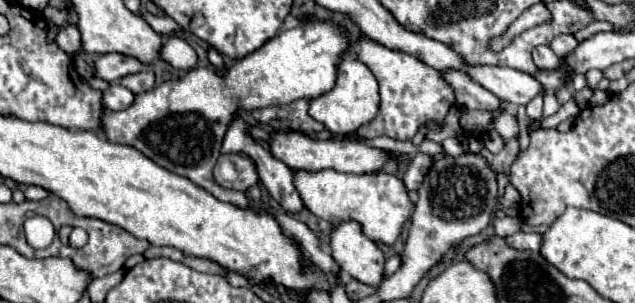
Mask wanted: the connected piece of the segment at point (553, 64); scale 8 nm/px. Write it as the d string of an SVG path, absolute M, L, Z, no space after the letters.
M535 47L533 61L535 61L535 65L539 69L547 69L547 71L559 71L559 69L563 69L563 61L549 47Z

